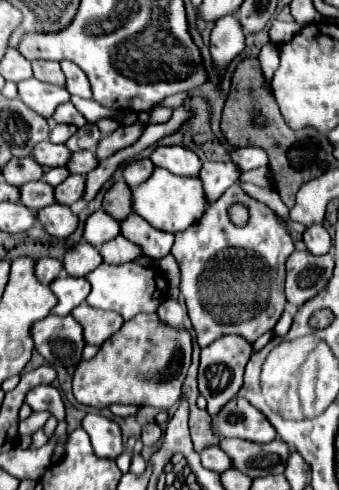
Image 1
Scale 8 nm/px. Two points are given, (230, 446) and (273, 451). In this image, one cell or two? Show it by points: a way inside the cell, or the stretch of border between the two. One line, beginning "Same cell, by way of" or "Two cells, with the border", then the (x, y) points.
Same cell, by way of (251, 452)

